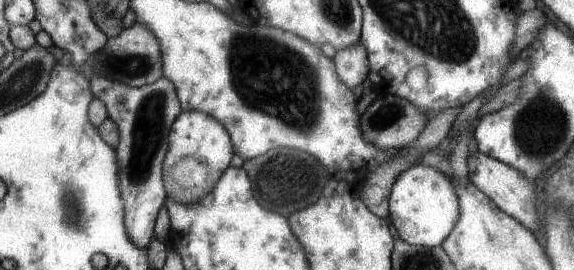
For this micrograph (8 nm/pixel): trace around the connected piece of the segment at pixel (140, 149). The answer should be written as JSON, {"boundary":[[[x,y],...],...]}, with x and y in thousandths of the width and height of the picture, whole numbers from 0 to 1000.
{"boundary":[[[181,270],[174,285],[164,278],[162,337],[164,359],[178,370],[188,426],[206,463],[209,530],[200,559],[206,574],[209,722],[218,744],[220,863],[237,915],[258,919],[268,870],[272,796],[293,730],[286,641],[294,500],[317,415],[307,319],[293,285],[282,281],[268,307],[226,322]]]}

